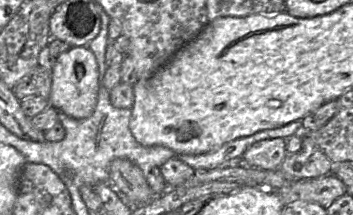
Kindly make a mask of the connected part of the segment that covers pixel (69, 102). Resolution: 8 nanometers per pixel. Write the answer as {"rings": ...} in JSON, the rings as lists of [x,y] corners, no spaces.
{"rings":[[[86,46],[71,47],[60,54],[51,70],[51,93],[49,105],[74,119],[90,117],[97,104],[99,91],[99,67],[96,56]]]}

